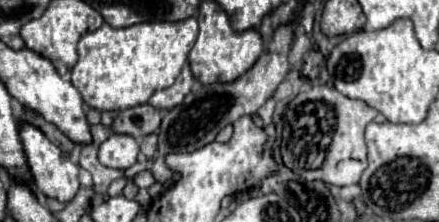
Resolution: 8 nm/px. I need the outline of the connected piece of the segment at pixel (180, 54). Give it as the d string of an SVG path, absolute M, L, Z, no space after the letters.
M193 16L181 22L143 22L129 28L111 28L109 24L103 24L99 30L89 32L79 40L79 60L71 72L71 82L81 92L83 102L97 110L127 110L145 104L153 92L175 82L195 44L197 32L197 20Z

